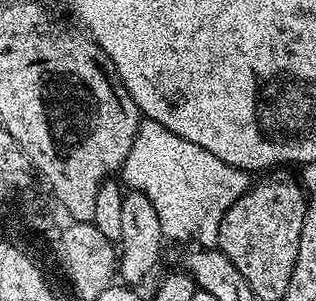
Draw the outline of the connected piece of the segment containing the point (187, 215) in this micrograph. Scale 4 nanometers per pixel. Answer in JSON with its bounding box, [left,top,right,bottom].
[121,119,249,239]

